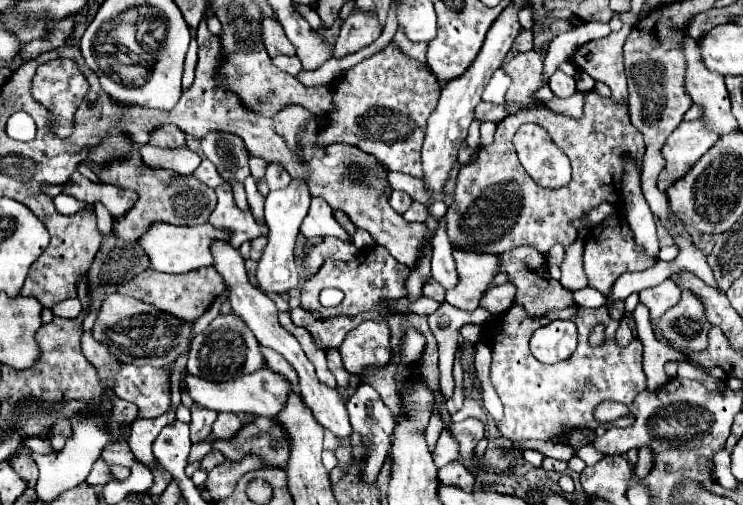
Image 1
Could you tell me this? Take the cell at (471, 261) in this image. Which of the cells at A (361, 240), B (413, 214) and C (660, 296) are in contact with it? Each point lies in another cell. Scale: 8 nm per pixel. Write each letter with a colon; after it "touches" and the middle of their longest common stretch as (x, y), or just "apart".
A: apart
B: apart
C: apart

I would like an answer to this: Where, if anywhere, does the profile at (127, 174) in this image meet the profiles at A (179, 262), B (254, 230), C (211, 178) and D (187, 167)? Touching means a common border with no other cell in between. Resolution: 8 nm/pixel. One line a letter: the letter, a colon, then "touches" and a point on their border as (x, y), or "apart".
A: touches (153, 225)
B: touches (217, 200)
C: touches (202, 182)
D: touches (153, 166)

